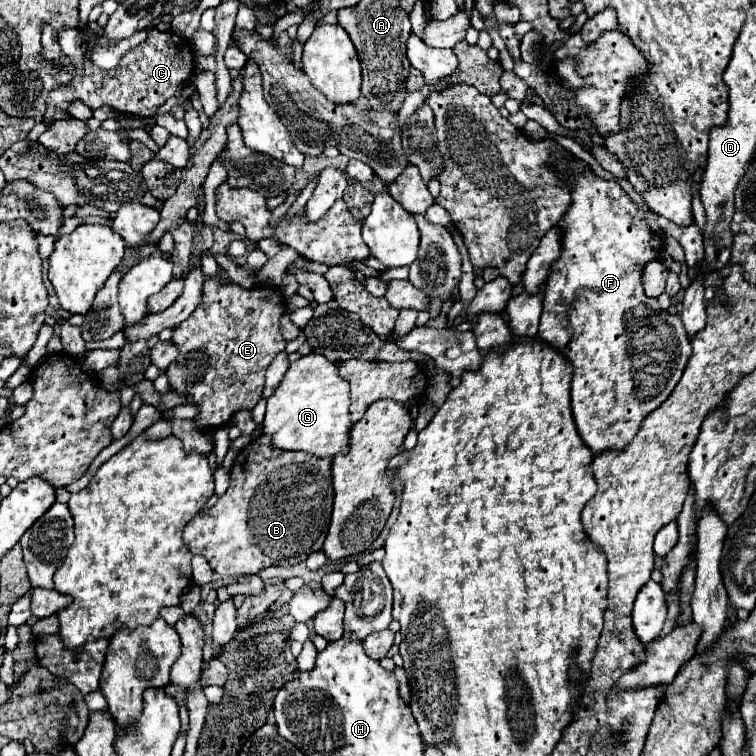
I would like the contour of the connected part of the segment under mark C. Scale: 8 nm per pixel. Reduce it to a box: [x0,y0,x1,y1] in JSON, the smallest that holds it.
[42,26,194,128]

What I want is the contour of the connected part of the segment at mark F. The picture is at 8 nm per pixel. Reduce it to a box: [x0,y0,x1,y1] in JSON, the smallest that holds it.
[538,154,692,454]

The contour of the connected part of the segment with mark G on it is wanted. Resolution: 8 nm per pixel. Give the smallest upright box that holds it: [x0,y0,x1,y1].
[264,354,350,456]

